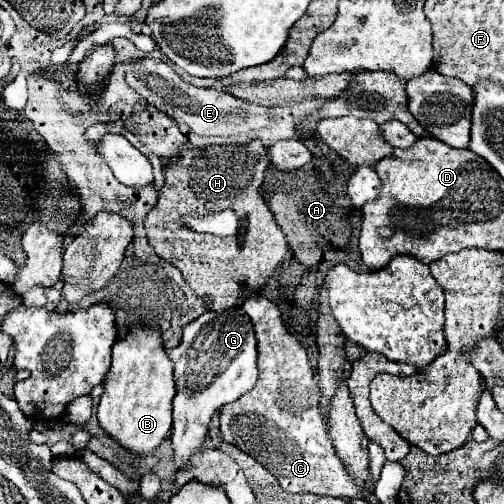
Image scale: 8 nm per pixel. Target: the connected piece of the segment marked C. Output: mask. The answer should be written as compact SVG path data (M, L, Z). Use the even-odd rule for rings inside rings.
M251 296L243 304L243 310L249 314L257 334L259 380L239 400L219 410L223 440L239 446L263 464L281 480L281 488L287 492L375 500L375 482L379 480L379 472L387 460L383 448L379 444L369 444L369 476L365 486L357 486L353 474L335 454L327 434L327 424L319 408L321 394L317 372L309 362L305 346L283 326L281 312L269 298Z

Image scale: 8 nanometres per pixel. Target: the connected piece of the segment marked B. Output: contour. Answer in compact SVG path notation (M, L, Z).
M131 328L125 340L115 342L113 362L105 376L105 392L99 400L99 426L121 448L145 456L153 452L171 430L171 400L175 396L173 364L155 330Z

